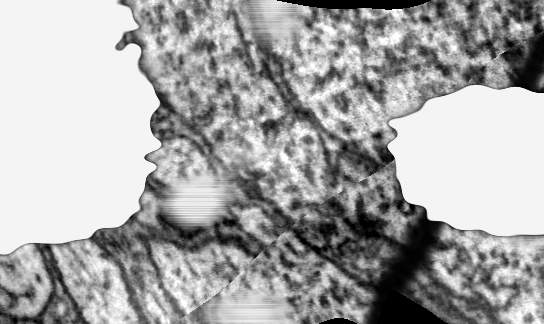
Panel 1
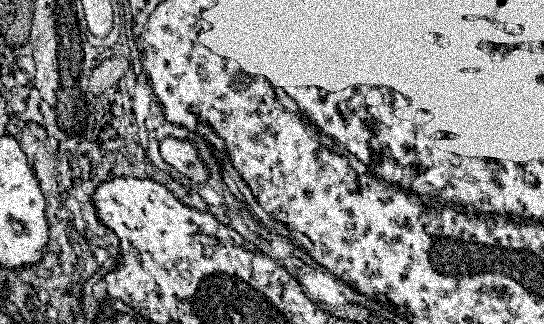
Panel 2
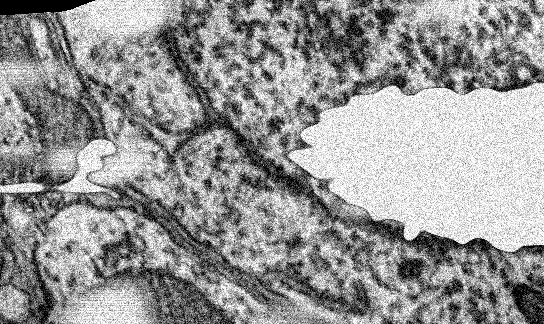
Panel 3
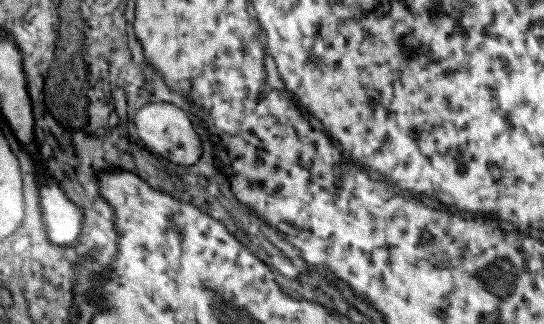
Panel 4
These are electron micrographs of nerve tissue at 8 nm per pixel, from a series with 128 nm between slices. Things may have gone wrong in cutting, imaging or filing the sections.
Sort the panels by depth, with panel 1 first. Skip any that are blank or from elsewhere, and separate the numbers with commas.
1, 4, 2, 3

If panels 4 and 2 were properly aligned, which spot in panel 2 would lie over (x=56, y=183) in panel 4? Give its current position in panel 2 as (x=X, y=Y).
(x=78, y=215)

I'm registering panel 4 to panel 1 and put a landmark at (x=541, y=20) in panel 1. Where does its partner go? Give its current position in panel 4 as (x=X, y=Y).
(x=535, y=9)

